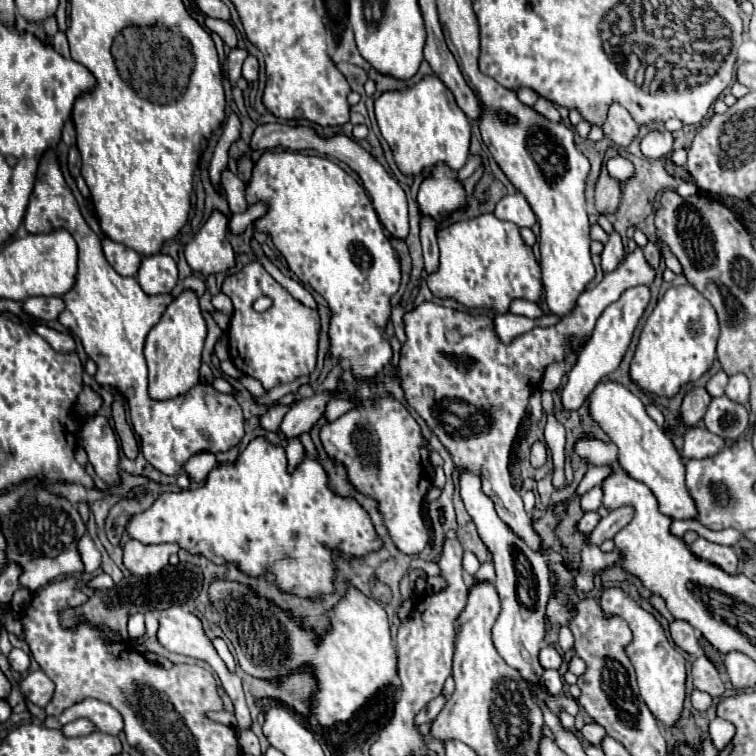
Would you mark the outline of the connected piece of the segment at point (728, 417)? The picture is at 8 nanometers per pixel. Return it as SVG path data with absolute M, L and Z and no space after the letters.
M726 396L712 398L704 424L712 434L718 434L726 440L738 440L748 428L748 410Z

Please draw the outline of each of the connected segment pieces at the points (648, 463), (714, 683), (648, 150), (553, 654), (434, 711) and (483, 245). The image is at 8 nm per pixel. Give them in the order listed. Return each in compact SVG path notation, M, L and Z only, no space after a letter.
M600 382L590 394L590 414L618 446L618 460L622 468L634 480L644 482L654 492L660 512L678 520L698 518L696 502L692 500L684 482L684 460L670 436L646 414L646 408L638 396L616 382Z
M700 656L700 660L692 662L692 678L696 690L704 690L714 698L724 696L724 684L718 676L718 670L706 656Z
M650 130L644 138L642 138L642 154L646 158L654 158L654 160L660 160L660 158L666 158L672 148L674 148L674 138L670 132L666 130Z
M544 646L542 650L540 650L540 654L538 654L538 660L540 660L540 666L544 668L544 670L548 670L548 668L560 668L560 664L562 664L562 656L556 652L556 648L552 648L552 646Z
M438 696L438 698L434 698L420 714L416 714L416 720L414 720L414 724L416 726L422 726L422 724L428 724L428 722L432 722L438 714L440 714L440 710L442 710L442 706L446 704L446 698L444 696Z
M482 214L466 222L454 222L438 230L440 268L426 276L430 292L440 300L456 300L466 308L486 308L504 314L510 302L522 298L540 304L544 296L540 260L520 236L520 228L502 222L494 214Z

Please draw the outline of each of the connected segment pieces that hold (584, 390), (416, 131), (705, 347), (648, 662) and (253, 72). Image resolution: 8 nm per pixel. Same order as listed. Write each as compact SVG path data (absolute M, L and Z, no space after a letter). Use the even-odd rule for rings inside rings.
M640 284L636 288L628 288L628 292L624 292L620 296L620 300L612 302L602 312L602 316L598 318L598 322L594 326L594 332L592 332L590 340L586 342L586 346L578 354L578 360L576 360L574 368L568 372L568 382L564 384L562 394L560 394L564 410L578 410L586 402L588 392L592 392L592 388L600 382L600 378L618 368L624 352L628 350L628 344L630 344L632 334L638 326L638 320L642 318L648 302L650 302L650 286Z
M422 76L420 82L404 90L386 90L374 98L374 112L382 138L392 148L394 160L404 174L420 174L438 162L460 170L468 160L470 122L454 100L448 100L446 84L436 76Z
M674 286L666 290L664 298L656 304L654 312L648 316L636 354L630 362L630 378L642 388L652 394L660 396L674 396L678 390L698 380L704 372L710 370L714 358L716 358L716 340L720 334L720 324L716 310L712 304L696 292L696 288L688 286ZM690 320L698 320L702 324L702 332L698 336L690 336L686 330L686 324Z
M620 588L606 590L602 594L600 606L602 606L602 610L608 616L610 614L618 614L618 616L622 616L628 622L628 626L630 626L630 630L634 634L634 640L626 648L626 652L628 652L634 668L636 668L640 696L644 698L646 706L650 708L650 712L658 720L658 724L662 728L672 728L672 724L676 724L676 720L680 720L680 714L682 714L682 708L684 708L684 698L686 698L686 662L684 662L682 654L676 652L668 644L668 640L664 636L664 630L654 620L654 616L644 612Z
M248 56L244 66L242 66L242 76L248 80L248 82L254 82L258 80L258 58L256 56Z

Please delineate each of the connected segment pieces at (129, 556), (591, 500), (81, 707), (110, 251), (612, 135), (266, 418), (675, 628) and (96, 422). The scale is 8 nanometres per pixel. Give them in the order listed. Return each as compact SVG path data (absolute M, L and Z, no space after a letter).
M128 540L124 544L124 564L138 576L156 574L168 566L170 554L176 554L178 550L178 544L140 544L138 540Z
M594 486L592 490L588 490L580 498L580 502L582 502L584 512L596 512L602 506L602 490L600 490L600 486Z
M92 698L82 700L82 702L74 704L72 708L66 708L60 714L60 718L48 716L44 720L44 726L46 728L62 728L64 724L68 724L76 718L88 718L100 732L106 732L106 734L120 734L124 728L120 712L116 712L110 704L104 704L100 700L92 700Z
M102 238L102 248L106 254L106 260L112 264L112 268L122 274L122 276L136 276L138 264L140 264L140 254L134 252L128 246L122 246L118 242L112 242L110 238Z
M612 104L604 122L604 136L612 140L616 146L626 148L638 136L638 124L632 120L624 106Z
M272 404L272 406L268 406L268 410L266 410L266 414L262 416L262 426L266 428L266 430L278 430L278 426L280 426L280 422L282 422L282 418L284 418L284 414L290 410L290 406L282 406L282 404Z
M672 620L670 622L670 636L678 648L682 648L688 654L698 654L700 646L694 634L694 628L688 622L682 620Z
M106 416L90 418L80 430L80 444L90 456L96 474L110 486L120 484L120 450Z

